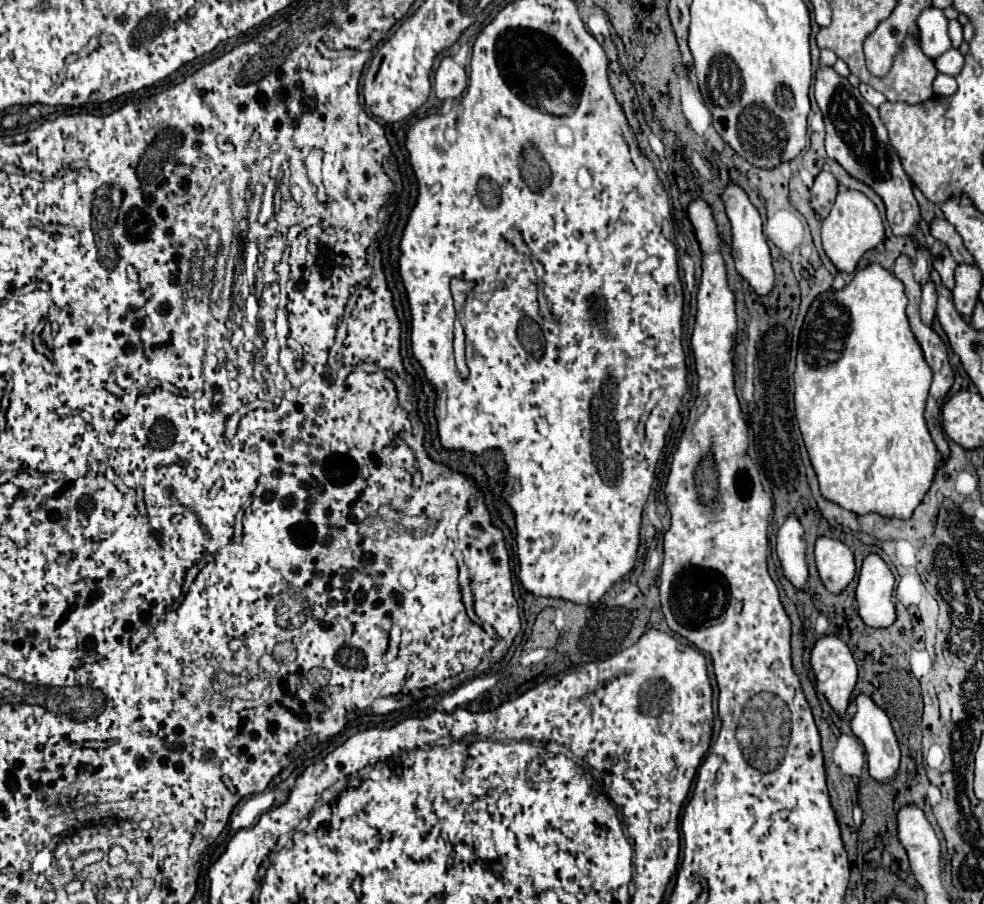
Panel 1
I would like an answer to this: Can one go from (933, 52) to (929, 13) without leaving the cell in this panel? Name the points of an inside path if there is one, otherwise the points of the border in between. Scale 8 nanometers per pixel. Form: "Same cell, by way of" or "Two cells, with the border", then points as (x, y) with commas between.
Same cell, by way of (939, 43)

